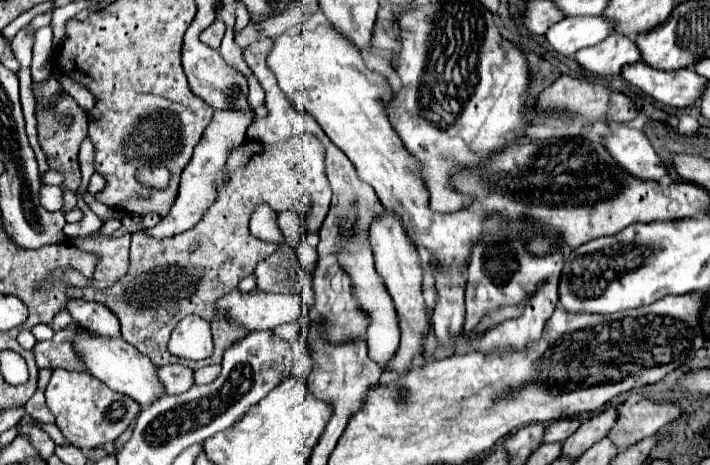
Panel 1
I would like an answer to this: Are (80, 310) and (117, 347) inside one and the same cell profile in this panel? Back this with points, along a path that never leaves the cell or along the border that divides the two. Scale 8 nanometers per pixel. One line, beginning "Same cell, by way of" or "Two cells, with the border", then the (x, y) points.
Two cells, with the border (74, 326), (87, 329), (88, 331), (100, 334), (104, 337), (122, 337)

